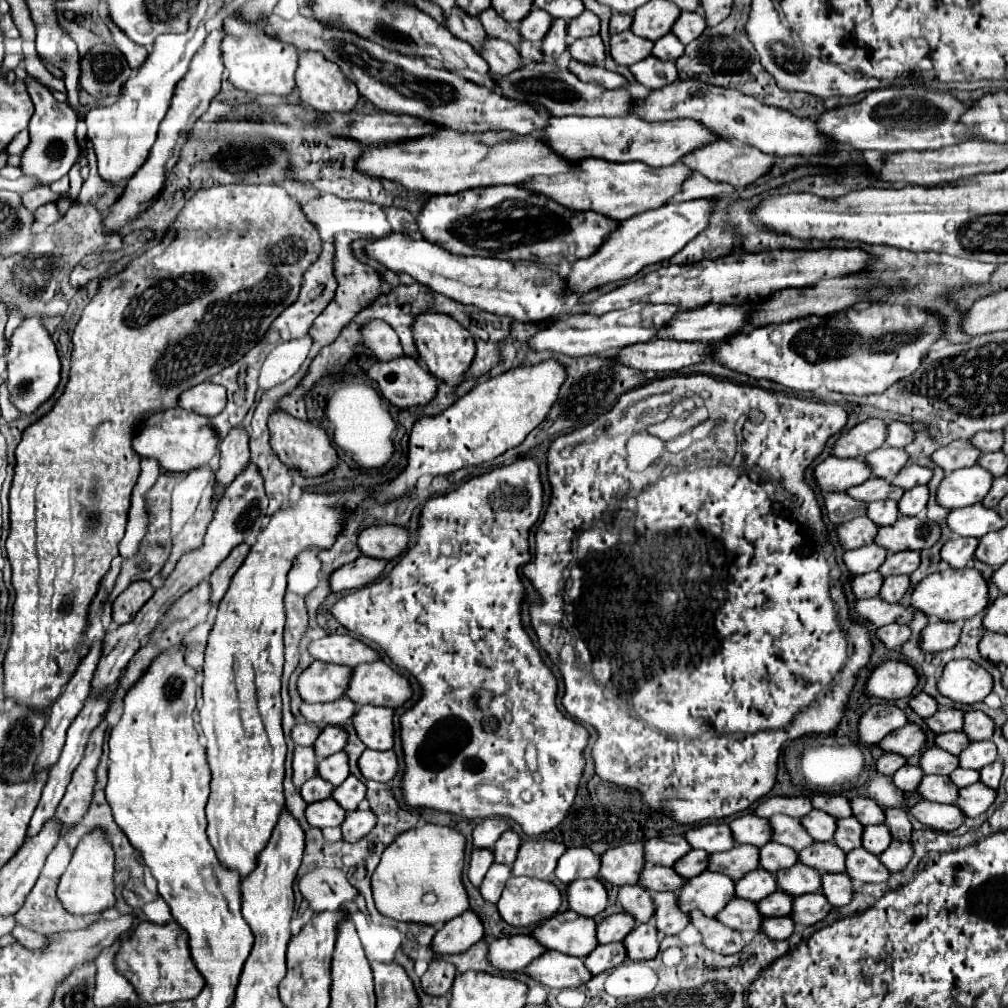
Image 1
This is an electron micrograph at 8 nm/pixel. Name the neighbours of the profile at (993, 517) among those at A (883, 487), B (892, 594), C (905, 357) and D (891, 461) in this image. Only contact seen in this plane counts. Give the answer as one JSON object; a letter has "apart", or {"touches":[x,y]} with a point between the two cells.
{"A":"apart","B":"apart","C":"apart","D":"apart"}

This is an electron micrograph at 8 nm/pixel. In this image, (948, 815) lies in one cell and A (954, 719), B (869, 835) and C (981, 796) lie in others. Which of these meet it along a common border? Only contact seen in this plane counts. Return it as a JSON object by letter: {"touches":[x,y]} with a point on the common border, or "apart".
{"A":"apart","B":"apart","C":{"touches":[960,810]}}

